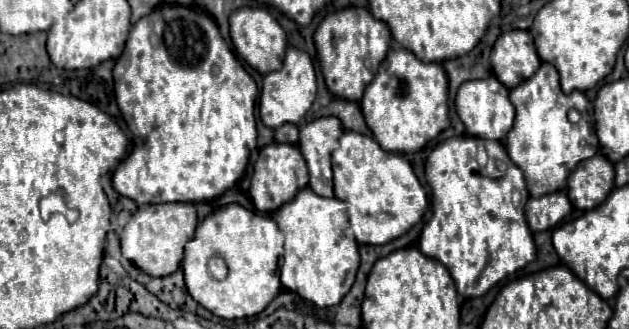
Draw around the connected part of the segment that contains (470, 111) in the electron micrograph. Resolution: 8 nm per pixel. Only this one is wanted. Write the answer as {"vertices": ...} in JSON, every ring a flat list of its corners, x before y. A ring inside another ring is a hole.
{"vertices":[[493,75,487,79,477,79,477,81,467,81,459,87,457,97,455,97,455,107,457,115,465,125,467,135,471,137,481,137,481,139,497,139,503,141,505,135,509,133,515,117,515,109,509,101,509,91,499,83]]}

